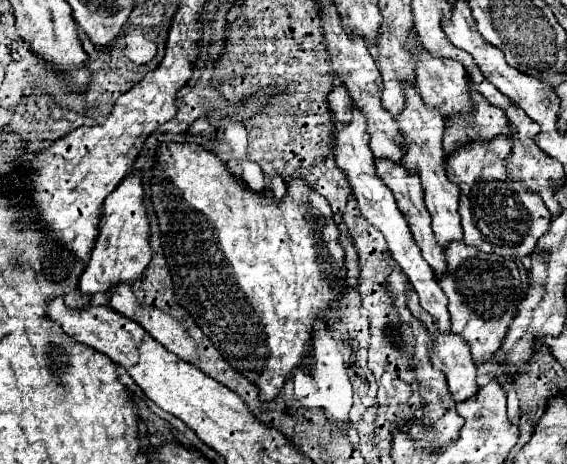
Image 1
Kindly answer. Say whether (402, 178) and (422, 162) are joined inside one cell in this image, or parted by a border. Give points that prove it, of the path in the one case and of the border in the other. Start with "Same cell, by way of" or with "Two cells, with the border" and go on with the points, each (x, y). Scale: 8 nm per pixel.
Two cells, with the border (400, 163), (406, 165), (411, 172), (417, 171), (419, 173), (420, 183), (424, 190), (424, 203), (432, 218), (433, 234), (437, 242), (443, 247)

